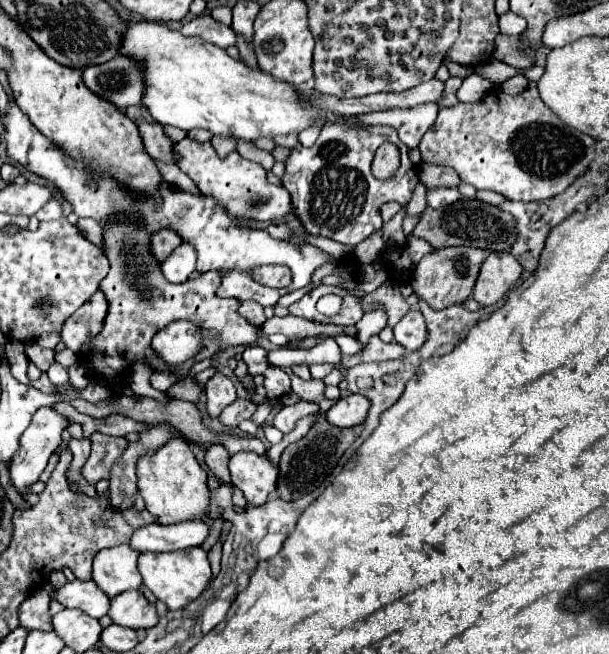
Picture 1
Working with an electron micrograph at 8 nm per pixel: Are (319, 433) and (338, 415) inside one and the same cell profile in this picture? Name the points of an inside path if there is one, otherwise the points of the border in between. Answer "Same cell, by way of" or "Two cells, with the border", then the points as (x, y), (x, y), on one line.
Two cells, with the border (324, 414), (326, 420), (333, 427), (344, 429), (349, 427), (355, 427), (355, 425), (362, 425)

